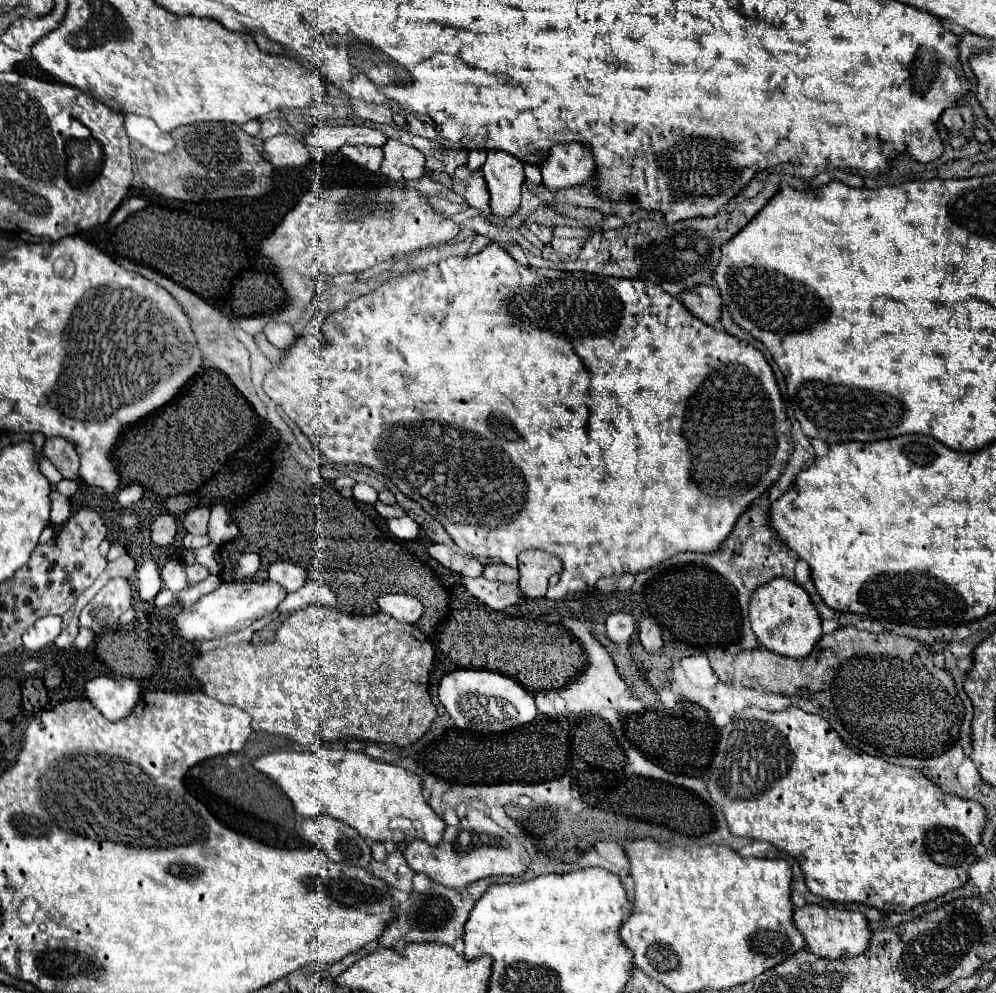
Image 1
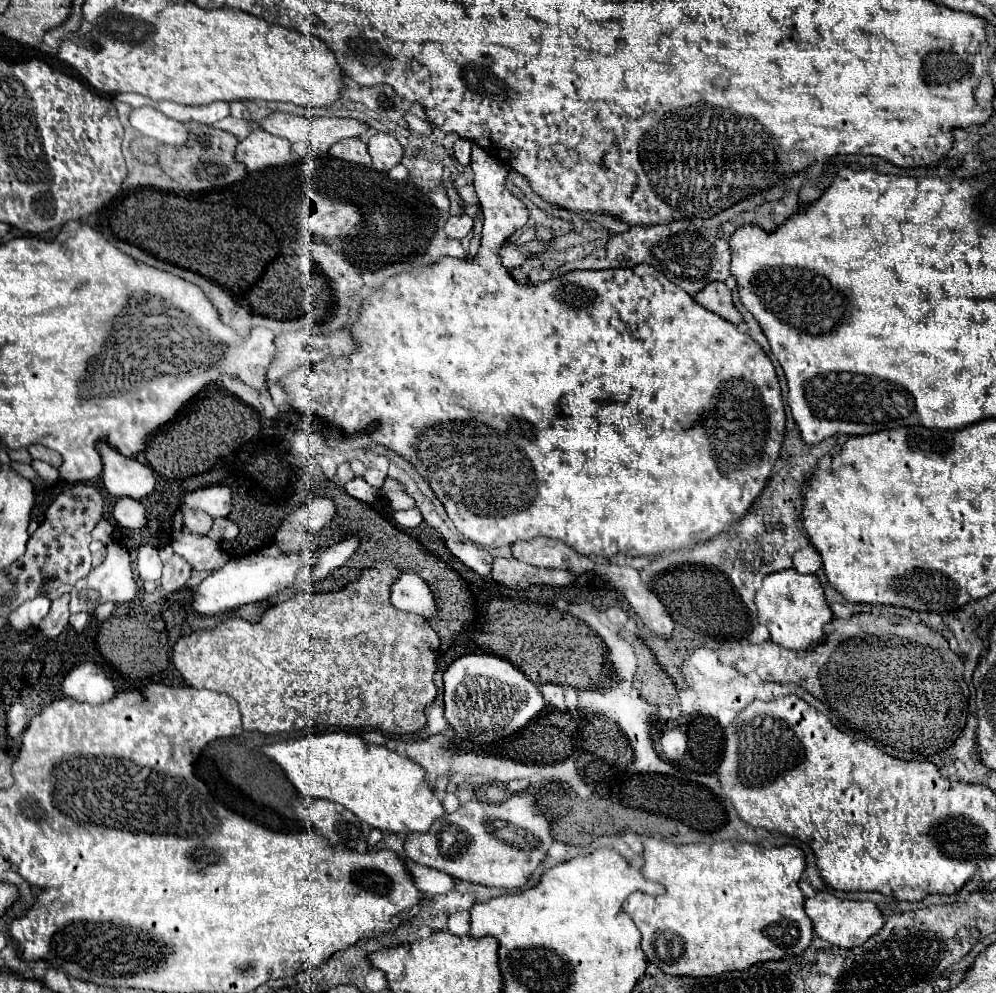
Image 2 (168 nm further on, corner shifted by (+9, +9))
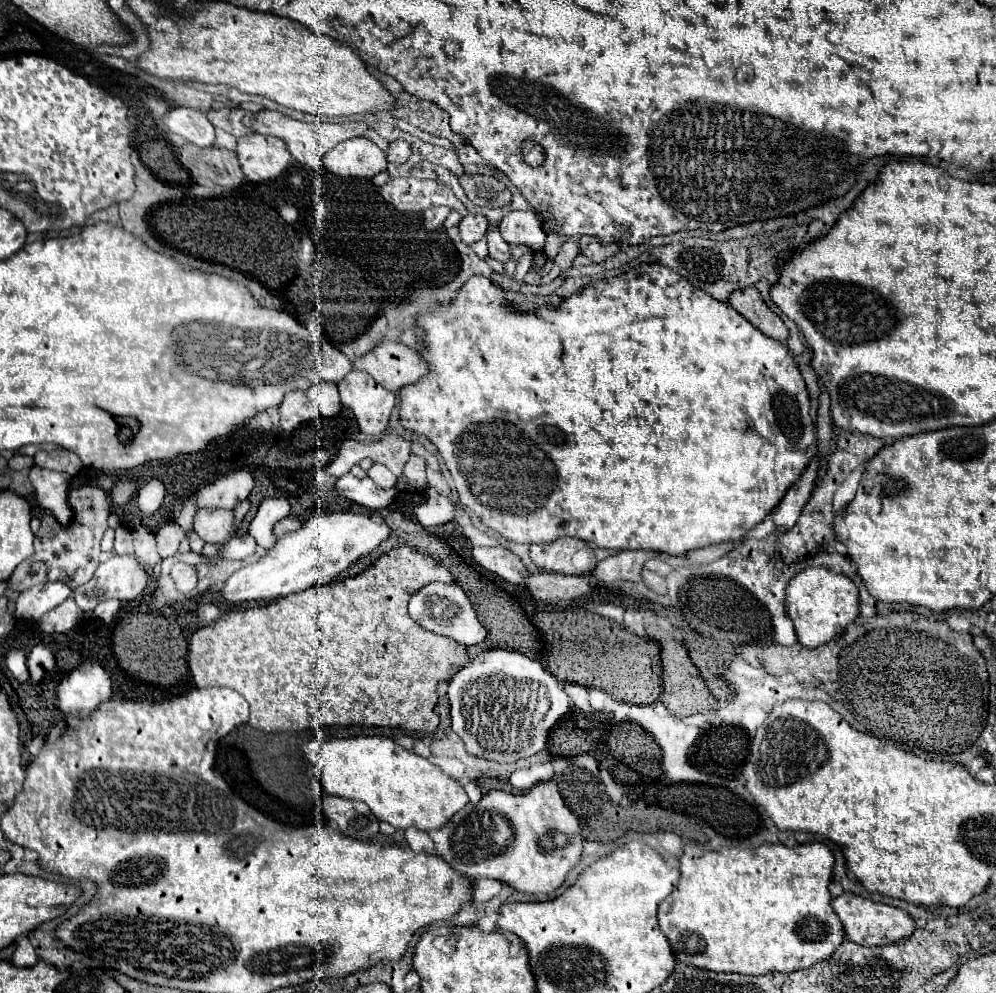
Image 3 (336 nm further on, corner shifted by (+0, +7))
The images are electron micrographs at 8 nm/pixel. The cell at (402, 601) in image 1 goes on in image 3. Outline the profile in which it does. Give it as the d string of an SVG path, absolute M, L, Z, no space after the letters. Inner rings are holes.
M432 582L426 588L420 588L418 592L412 594L410 604L408 604L408 612L412 616L412 620L416 620L422 628L452 638L464 646L472 646L478 644L486 638L486 630L484 626L478 622L476 612L472 610L472 604L468 600L468 596L462 592L460 586L456 584L442 584L442 582Z

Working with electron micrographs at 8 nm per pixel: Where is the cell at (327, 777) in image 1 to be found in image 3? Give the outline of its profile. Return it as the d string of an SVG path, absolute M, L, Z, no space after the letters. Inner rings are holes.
M354 736L336 740L313 739L301 747L302 756L330 796L366 802L378 820L394 828L418 828L424 832L442 828L468 804L464 788L446 776L436 764L398 746L384 736Z

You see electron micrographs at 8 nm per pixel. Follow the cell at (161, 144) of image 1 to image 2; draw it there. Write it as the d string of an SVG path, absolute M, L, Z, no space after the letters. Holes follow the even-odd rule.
M151 106L135 108L131 112L129 122L141 134L157 138L159 142L165 142L165 144L183 144L187 140L187 134L189 134L189 130L183 122L173 120Z

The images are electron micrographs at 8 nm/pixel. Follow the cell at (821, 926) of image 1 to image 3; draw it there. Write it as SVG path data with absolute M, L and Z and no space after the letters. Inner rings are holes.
M844 892L836 900L832 900L832 910L840 918L846 938L856 942L856 944L886 946L886 944L892 944L892 942L896 942L900 938L906 938L914 932L914 920L902 908L894 908L894 906L888 906L888 904L864 900L860 896L852 894L852 892Z

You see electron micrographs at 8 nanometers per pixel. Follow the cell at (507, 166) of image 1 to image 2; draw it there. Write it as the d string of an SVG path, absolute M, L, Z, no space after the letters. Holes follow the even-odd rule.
M473 146L471 152L471 166L475 172L475 190L481 202L481 210L483 210L483 240L481 240L481 250L477 254L477 258L465 258L465 260L457 260L457 258L443 258L437 264L429 266L429 268L415 268L411 272L403 272L395 278L389 278L383 288L375 290L365 302L363 302L363 312L361 318L351 326L353 338L359 344L359 350L353 352L351 356L341 356L341 358L327 358L323 362L317 362L311 368L301 368L297 372L291 372L287 376L281 378L289 400L293 404L293 408L301 410L301 412L309 412L315 414L327 422L331 422L333 426L339 426L345 434L353 436L353 434L369 434L371 440L395 450L397 454L405 456L409 462L413 462L413 466L417 468L417 472L431 484L433 492L437 494L437 498L443 502L449 518L453 520L453 524L457 526L457 530L469 538L475 544L481 546L502 547L507 544L513 544L517 540L531 540L537 536L547 536L547 538L557 538L561 542L565 542L567 546L571 546L573 550L577 550L579 554L587 556L587 554L597 554L597 556L613 556L613 554L629 554L629 556L647 556L647 554L667 554L673 550L679 550L683 546L687 546L689 542L697 542L697 540L709 540L711 536L715 536L717 532L723 532L729 524L741 520L747 510L751 508L753 500L759 496L759 492L765 488L765 482L771 476L771 470L779 458L779 450L783 446L783 436L785 436L785 406L781 400L781 388L779 388L779 380L773 368L773 362L769 360L769 356L763 352L763 348L745 332L741 332L735 324L727 322L725 318L709 312L707 308L703 308L699 302L695 302L693 296L689 296L685 290L681 290L677 284L669 282L659 270L655 270L649 264L639 264L633 268L619 268L619 270L575 270L569 272L567 276L559 276L553 278L549 282L543 284L517 284L513 280L513 276L501 266L501 260L497 256L497 250L514 234L517 230L522 229L529 220L527 208L521 200L517 200L507 188L505 188L505 176L509 174L507 166L499 160L495 160L491 154L487 154L485 150L479 150L477 146Z

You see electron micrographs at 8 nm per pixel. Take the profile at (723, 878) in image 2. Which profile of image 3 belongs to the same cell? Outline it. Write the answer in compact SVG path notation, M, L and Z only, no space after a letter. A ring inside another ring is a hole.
M814 842L814 844L800 844L796 848L788 848L784 844L762 844L760 848L720 848L720 850L706 850L702 846L686 844L684 854L678 858L680 866L680 888L674 890L668 900L664 900L658 908L658 924L664 936L670 942L670 948L680 964L696 966L702 970L712 970L712 972L738 972L738 974L748 974L748 976L760 976L768 972L794 972L802 968L810 968L812 964L828 958L844 940L844 928L834 914L830 906L830 892L828 884L832 880L832 864L834 856L826 844Z

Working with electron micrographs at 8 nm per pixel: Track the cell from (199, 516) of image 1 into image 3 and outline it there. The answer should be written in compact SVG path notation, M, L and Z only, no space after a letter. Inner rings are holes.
M202 508L194 516L194 530L204 542L226 544L232 530L232 510L208 510Z

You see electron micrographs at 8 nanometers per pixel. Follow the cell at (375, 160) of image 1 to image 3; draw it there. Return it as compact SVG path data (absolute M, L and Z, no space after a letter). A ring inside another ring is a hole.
M366 138L344 140L324 156L324 166L344 178L374 178L386 170L386 154Z

